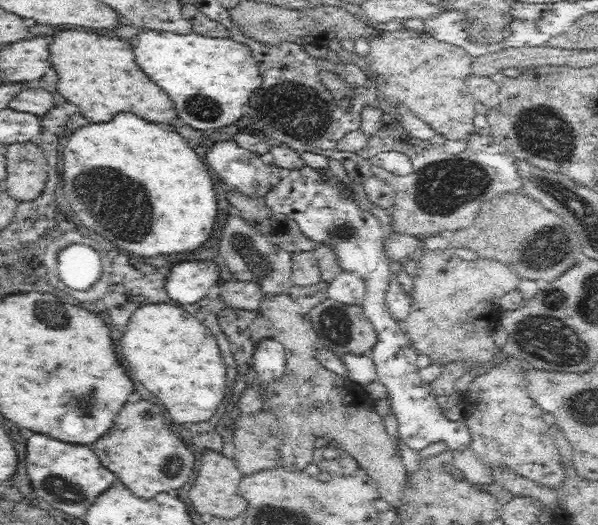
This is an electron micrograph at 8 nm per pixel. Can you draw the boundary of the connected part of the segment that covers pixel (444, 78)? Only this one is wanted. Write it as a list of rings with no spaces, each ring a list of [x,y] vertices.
[[[414,30],[407,31],[377,31],[369,38],[368,57],[363,64],[372,64],[374,69],[373,79],[392,105],[394,102],[402,102],[412,110],[412,113],[429,124],[436,134],[441,134],[452,141],[462,138],[472,138],[474,133],[473,119],[474,96],[470,94],[464,78],[470,71],[472,58],[462,48],[451,46],[430,37],[428,34]]]

